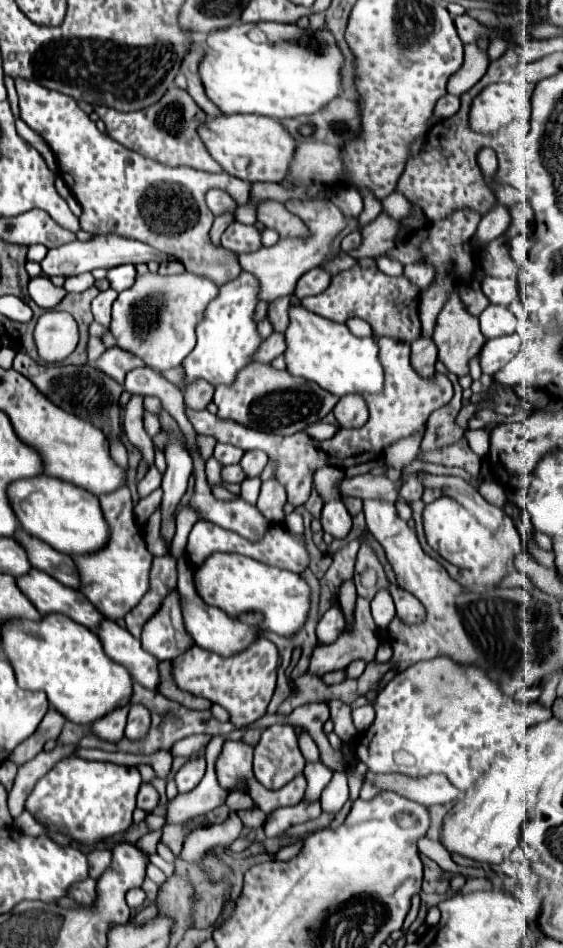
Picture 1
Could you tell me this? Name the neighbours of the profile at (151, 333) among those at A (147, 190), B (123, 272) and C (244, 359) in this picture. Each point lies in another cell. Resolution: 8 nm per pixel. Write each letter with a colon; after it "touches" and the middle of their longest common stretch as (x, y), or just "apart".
A: touches (204, 275)
B: touches (130, 286)
C: touches (198, 322)

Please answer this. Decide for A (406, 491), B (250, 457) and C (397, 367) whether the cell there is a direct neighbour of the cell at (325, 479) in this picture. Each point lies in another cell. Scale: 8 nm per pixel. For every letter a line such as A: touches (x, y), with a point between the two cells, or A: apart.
A: apart
B: apart
C: touches (321, 467)

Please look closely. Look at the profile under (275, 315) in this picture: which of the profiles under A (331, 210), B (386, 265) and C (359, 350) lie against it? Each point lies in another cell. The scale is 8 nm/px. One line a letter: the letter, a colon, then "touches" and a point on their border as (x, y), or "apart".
A: touches (281, 297)
B: apart
C: touches (289, 318)

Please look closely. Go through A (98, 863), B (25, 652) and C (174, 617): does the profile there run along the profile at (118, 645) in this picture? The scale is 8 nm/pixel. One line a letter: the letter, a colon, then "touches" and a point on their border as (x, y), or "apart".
A: apart
B: touches (114, 659)
C: touches (148, 651)

